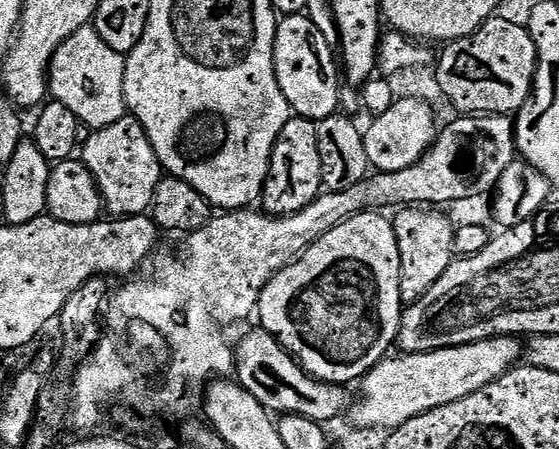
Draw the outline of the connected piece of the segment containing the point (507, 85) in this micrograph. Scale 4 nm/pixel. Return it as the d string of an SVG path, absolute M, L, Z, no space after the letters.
M492 16L488 18L480 30L474 30L469 36L448 42L438 51L439 67L435 70L435 78L439 81L439 90L456 106L458 113L463 116L477 114L506 114L514 115L527 103L531 94L531 85L535 79L537 64L537 48L533 44L531 34L522 21L510 22L507 18Z

